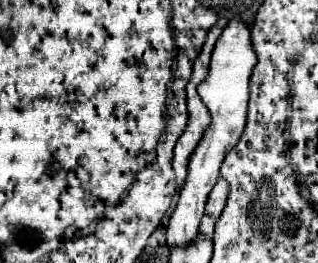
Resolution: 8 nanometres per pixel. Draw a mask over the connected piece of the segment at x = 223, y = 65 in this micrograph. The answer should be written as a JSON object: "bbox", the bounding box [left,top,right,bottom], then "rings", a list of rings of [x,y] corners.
{"bbox":[166,19,256,245],"rings":[[[234,19],[226,25],[222,31],[222,37],[218,39],[214,51],[212,51],[212,61],[206,79],[198,85],[198,95],[204,101],[204,105],[210,111],[210,125],[206,133],[202,135],[202,141],[190,155],[188,163],[188,177],[180,189],[178,205],[170,217],[168,229],[166,229],[166,241],[168,245],[186,245],[190,243],[192,237],[198,235],[198,225],[204,215],[204,205],[208,199],[208,193],[212,191],[214,183],[220,177],[220,165],[226,157],[226,153],[238,143],[244,125],[246,125],[246,111],[248,111],[248,81],[250,73],[256,65],[256,55],[252,49],[250,41],[250,27],[244,25],[242,21]]]}

